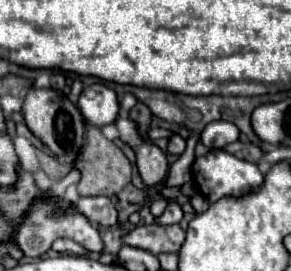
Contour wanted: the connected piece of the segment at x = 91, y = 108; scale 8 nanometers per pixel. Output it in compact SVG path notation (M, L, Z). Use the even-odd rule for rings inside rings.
M89 87L82 91L79 97L79 109L83 113L83 117L95 125L95 127L103 127L109 125L117 119L119 115L119 101L113 89L109 87Z

